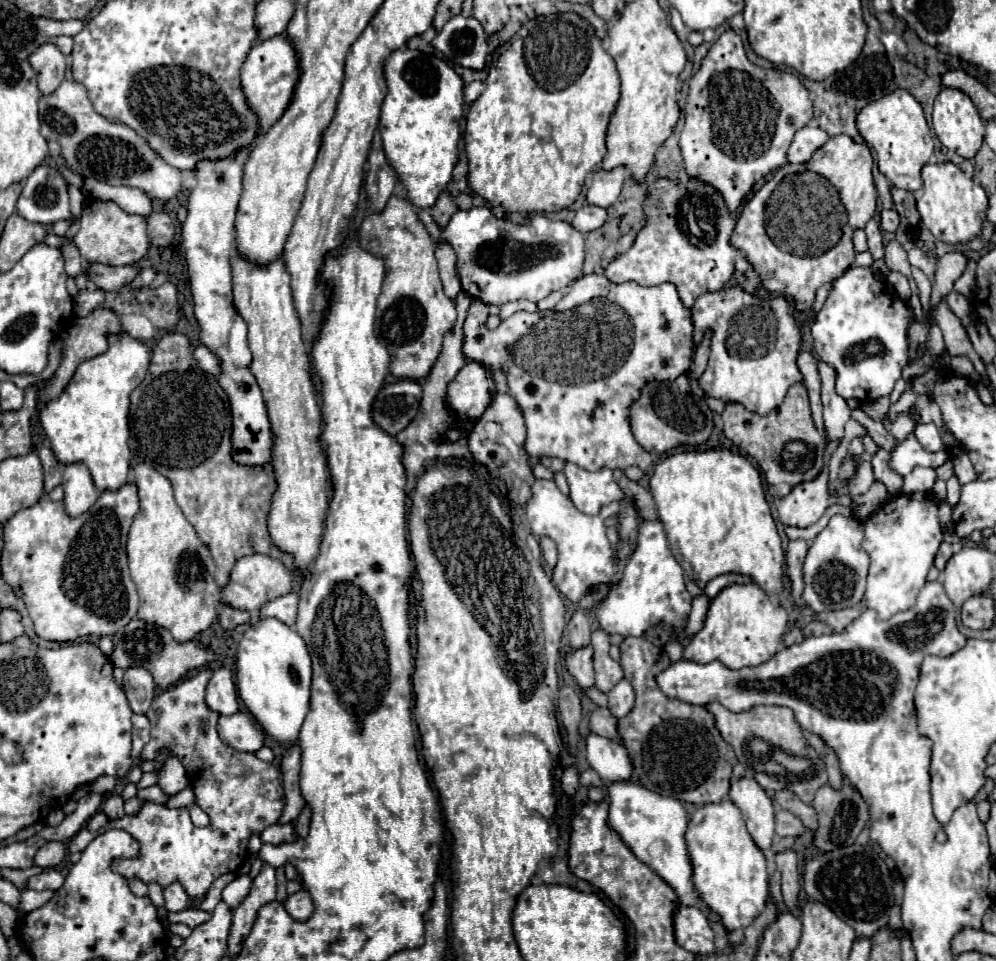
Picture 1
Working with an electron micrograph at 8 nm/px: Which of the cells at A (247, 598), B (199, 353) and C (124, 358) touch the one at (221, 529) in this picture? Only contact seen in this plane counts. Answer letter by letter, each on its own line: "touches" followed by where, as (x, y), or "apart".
A: touches (254, 553)
B: touches (199, 366)
C: touches (130, 403)

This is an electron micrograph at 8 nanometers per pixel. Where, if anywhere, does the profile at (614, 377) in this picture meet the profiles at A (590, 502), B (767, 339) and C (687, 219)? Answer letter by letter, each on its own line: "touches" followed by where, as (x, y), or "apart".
A: touches (588, 469)
B: touches (693, 327)
C: touches (649, 286)

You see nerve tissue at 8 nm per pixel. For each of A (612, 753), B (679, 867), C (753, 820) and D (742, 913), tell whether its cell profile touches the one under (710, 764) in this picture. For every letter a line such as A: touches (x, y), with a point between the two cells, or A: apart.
A: touches (629, 757)
B: touches (660, 793)
C: touches (729, 789)
D: touches (712, 801)

